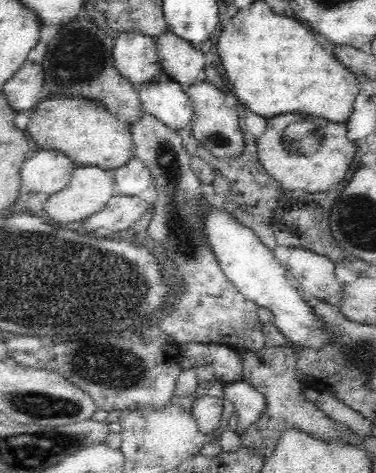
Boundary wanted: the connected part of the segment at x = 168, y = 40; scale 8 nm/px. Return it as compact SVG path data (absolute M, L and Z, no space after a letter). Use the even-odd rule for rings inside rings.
M166 31L156 39L157 56L162 70L175 82L188 87L208 62L201 48L187 40Z

